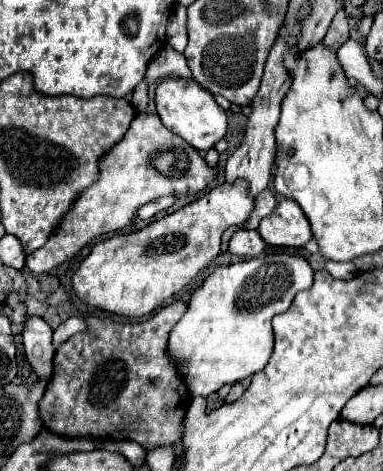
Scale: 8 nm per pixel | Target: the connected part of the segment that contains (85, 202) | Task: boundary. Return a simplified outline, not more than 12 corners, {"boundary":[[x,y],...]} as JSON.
{"boundary":[[157,114],[135,116],[71,220],[25,266],[43,274],[161,196],[219,174]]}

